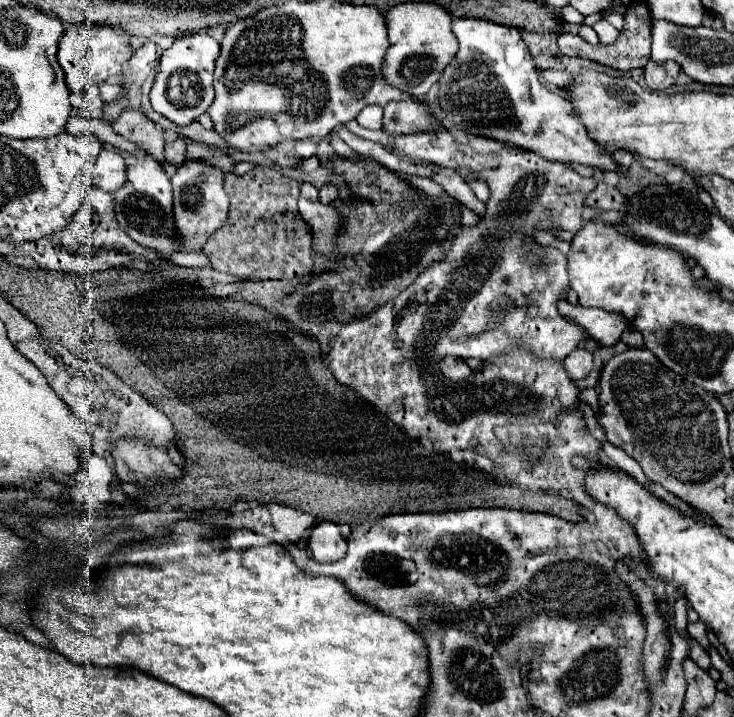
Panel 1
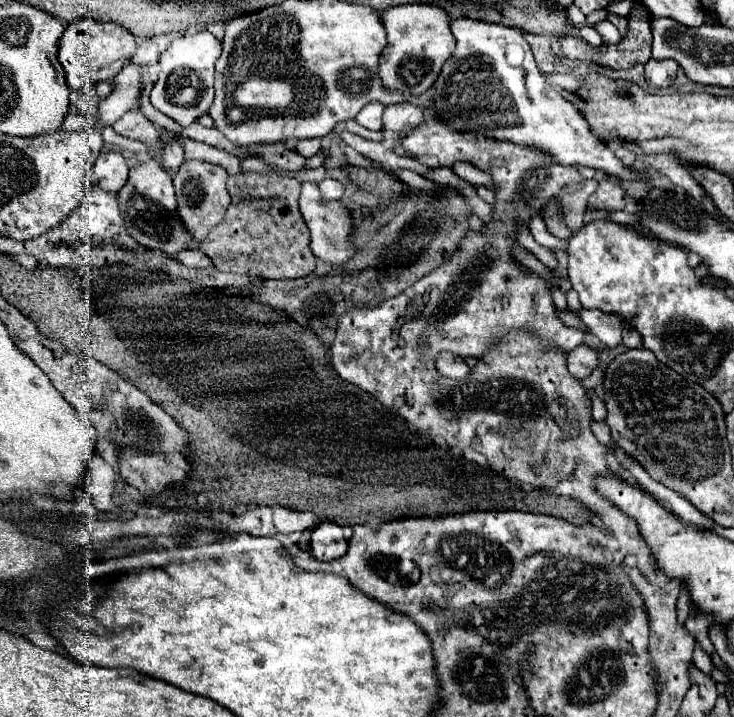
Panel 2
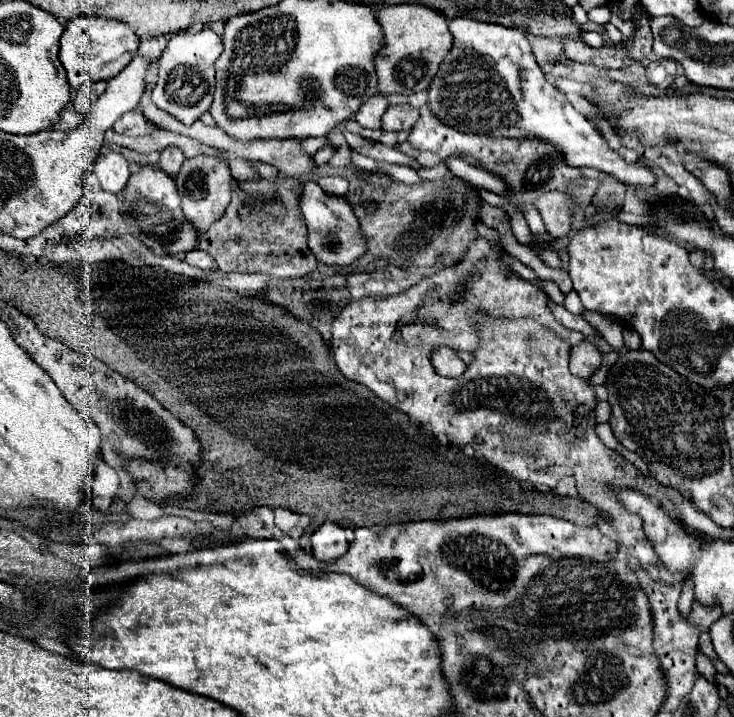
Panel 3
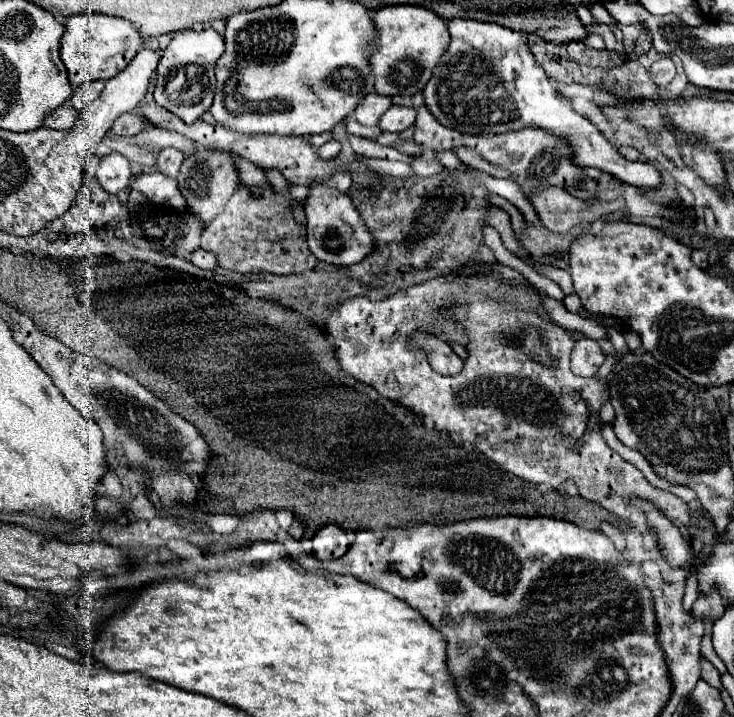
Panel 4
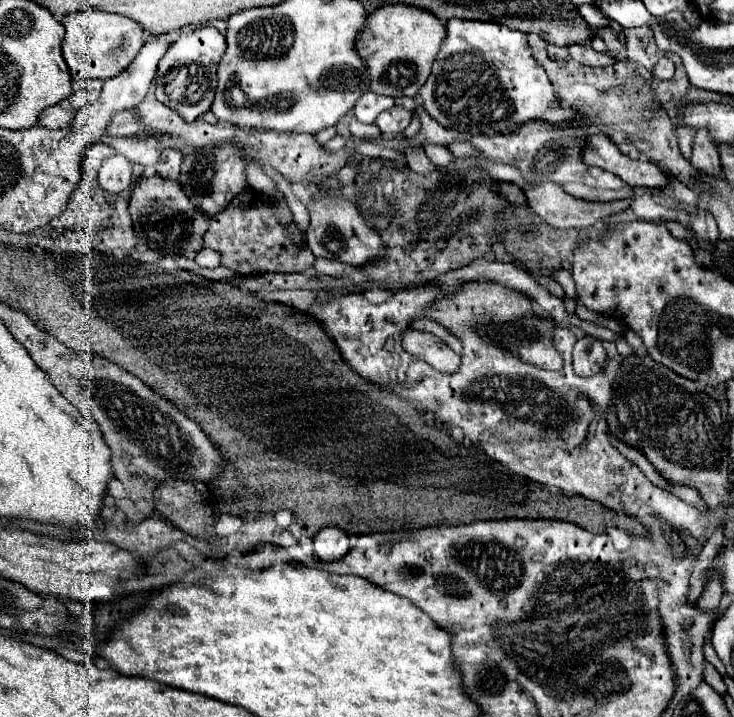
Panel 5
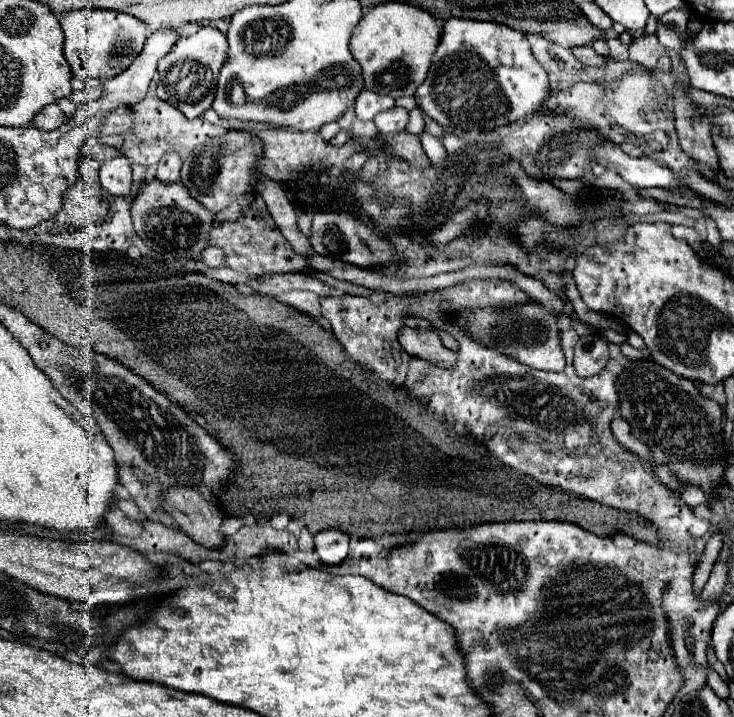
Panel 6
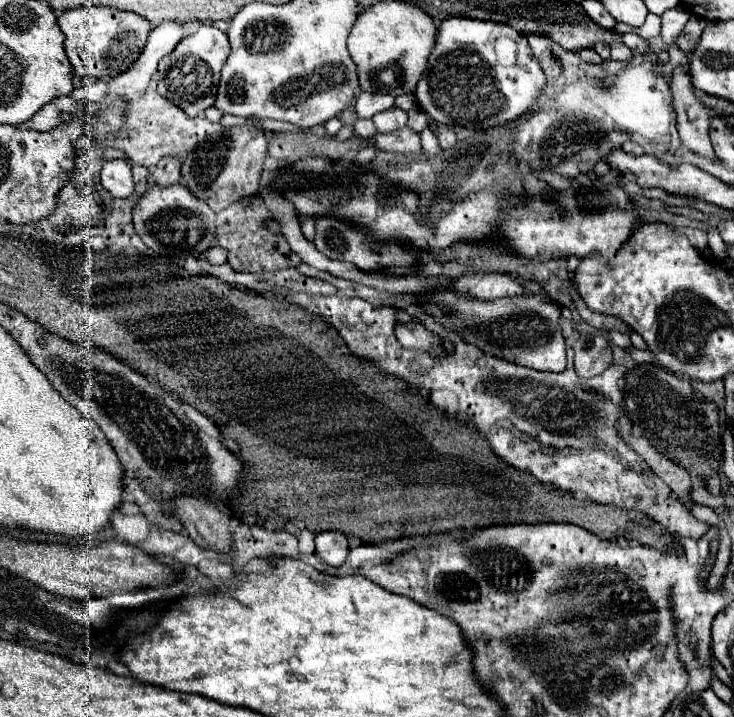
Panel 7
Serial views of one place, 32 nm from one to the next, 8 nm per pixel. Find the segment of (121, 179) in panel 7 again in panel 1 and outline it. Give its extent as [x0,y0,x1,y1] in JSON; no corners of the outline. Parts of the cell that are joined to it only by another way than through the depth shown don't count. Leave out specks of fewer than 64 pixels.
[92,150,126,192]

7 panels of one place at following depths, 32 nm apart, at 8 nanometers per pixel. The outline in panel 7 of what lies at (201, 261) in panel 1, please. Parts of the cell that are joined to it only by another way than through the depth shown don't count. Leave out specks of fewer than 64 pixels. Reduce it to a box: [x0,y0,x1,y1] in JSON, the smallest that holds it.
[206,246,228,264]

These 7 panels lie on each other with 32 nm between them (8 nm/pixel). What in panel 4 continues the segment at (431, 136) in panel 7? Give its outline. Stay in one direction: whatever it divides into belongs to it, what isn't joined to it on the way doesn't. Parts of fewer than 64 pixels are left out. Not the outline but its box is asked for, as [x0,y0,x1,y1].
[436,152,462,171]

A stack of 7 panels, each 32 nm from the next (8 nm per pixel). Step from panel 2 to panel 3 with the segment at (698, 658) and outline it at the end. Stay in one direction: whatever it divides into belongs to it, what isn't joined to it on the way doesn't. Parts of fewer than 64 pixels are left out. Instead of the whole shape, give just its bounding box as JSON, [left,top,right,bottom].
[698,652,716,684]

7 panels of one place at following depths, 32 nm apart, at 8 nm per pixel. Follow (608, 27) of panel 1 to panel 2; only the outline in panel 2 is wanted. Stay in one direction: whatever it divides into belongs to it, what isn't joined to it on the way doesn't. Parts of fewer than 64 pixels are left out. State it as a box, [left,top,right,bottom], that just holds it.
[596,20,622,44]

